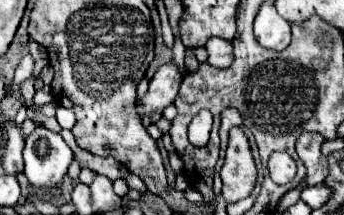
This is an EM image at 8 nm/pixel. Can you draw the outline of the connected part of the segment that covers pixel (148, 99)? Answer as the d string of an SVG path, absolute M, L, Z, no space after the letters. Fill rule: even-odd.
M169 62L157 70L153 80L149 82L149 90L143 98L137 100L137 114L141 118L151 118L151 114L161 114L169 104L173 104L179 86L181 86L181 74L179 70Z

